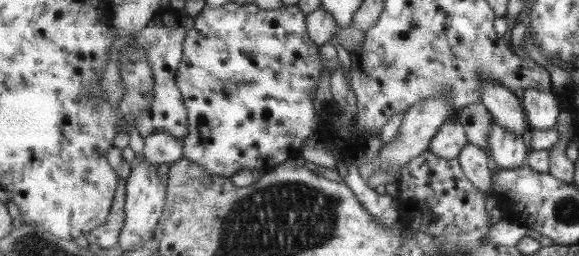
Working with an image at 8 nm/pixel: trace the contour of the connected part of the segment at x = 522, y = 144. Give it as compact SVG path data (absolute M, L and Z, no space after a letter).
M494 122L491 124L488 140L489 151L498 168L517 169L528 161L531 149L527 136L517 135Z

